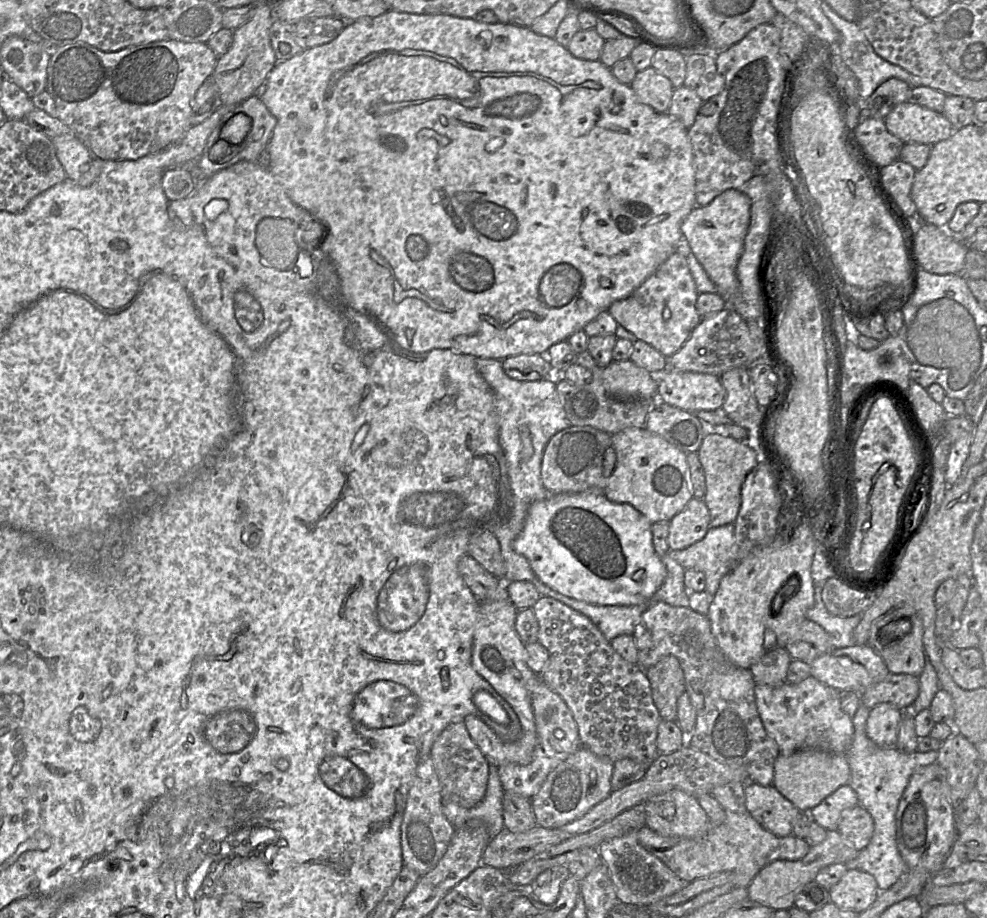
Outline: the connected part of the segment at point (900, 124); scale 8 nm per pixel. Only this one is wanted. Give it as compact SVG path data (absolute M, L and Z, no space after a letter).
M908 101L896 105L884 118L887 130L905 143L934 145L955 131L950 121L936 112Z

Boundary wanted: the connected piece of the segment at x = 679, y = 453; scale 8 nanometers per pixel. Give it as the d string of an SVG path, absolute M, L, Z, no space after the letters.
M627 428L611 435L616 465L604 496L613 503L626 504L644 515L652 524L670 521L693 497L687 453L645 428Z

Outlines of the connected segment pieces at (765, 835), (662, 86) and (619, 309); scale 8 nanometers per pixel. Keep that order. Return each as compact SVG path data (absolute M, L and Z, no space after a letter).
M726 812L726 819L720 825L712 825L700 838L663 836L645 826L637 833L641 846L659 858L679 878L687 883L709 877L720 872L734 872L734 888L748 887L764 867L776 860L800 860L807 855L810 846L803 838L793 833L778 837L765 830L750 814Z
M651 66L638 71L630 87L639 100L658 113L666 113L674 92L671 81Z
M674 252L628 297L613 302L608 312L637 339L651 345L665 357L671 357L702 320L696 308L698 294L687 257Z

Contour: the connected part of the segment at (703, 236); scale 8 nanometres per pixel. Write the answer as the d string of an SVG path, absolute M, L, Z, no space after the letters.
M727 189L709 204L696 206L681 224L681 231L692 252L723 297L734 295L739 289L736 267L751 217L751 200L744 193Z

